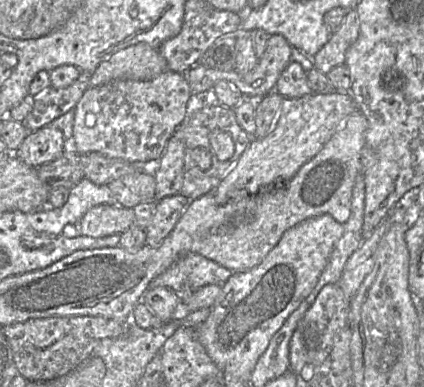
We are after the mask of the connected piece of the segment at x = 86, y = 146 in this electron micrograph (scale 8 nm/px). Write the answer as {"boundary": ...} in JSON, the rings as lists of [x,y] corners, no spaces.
{"boundary":[[[165,71],[151,80],[116,80],[89,87],[76,103],[73,119],[72,148],[79,155],[98,153],[141,166],[156,164],[174,131],[187,117],[187,103],[191,97],[185,74]]]}

